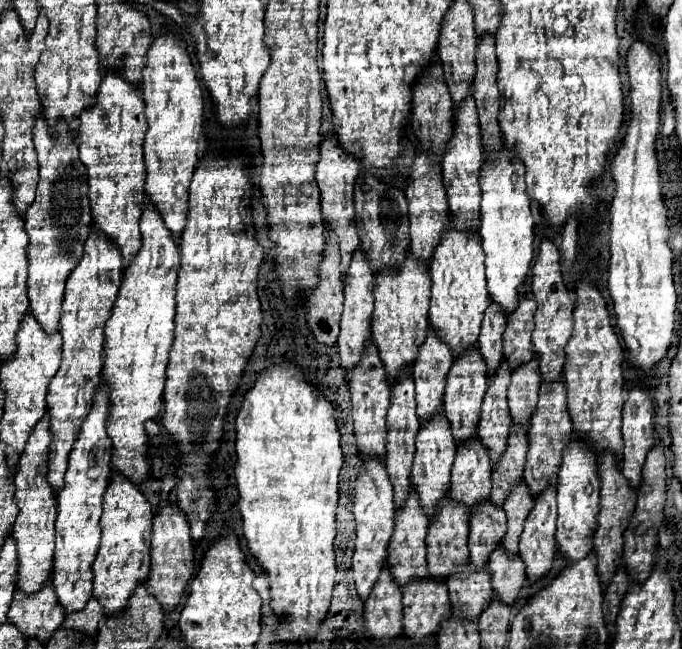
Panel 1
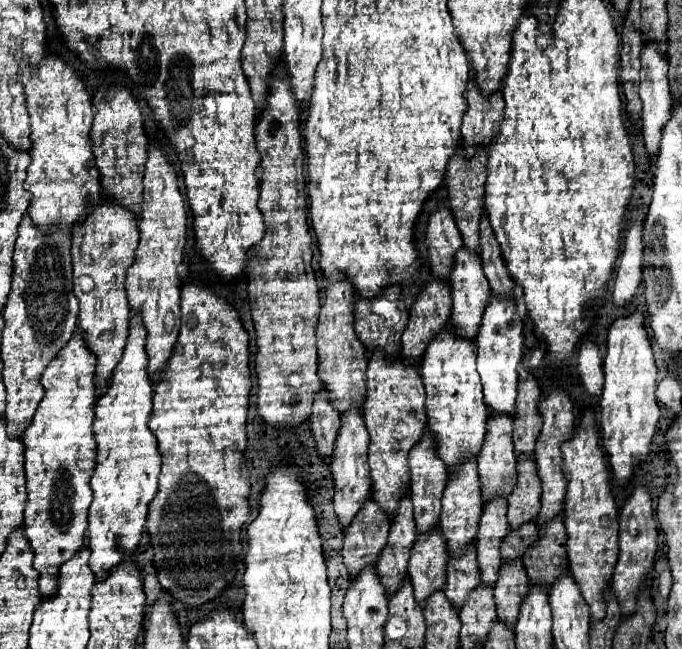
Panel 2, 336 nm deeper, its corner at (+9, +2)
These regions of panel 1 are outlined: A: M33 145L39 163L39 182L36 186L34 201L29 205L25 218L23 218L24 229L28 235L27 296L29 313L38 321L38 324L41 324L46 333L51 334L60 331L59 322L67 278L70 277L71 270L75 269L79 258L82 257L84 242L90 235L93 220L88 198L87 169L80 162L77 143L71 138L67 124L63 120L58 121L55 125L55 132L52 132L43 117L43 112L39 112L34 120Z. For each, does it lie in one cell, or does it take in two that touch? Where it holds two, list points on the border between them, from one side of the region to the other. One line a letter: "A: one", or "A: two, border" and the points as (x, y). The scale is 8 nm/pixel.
A: one

